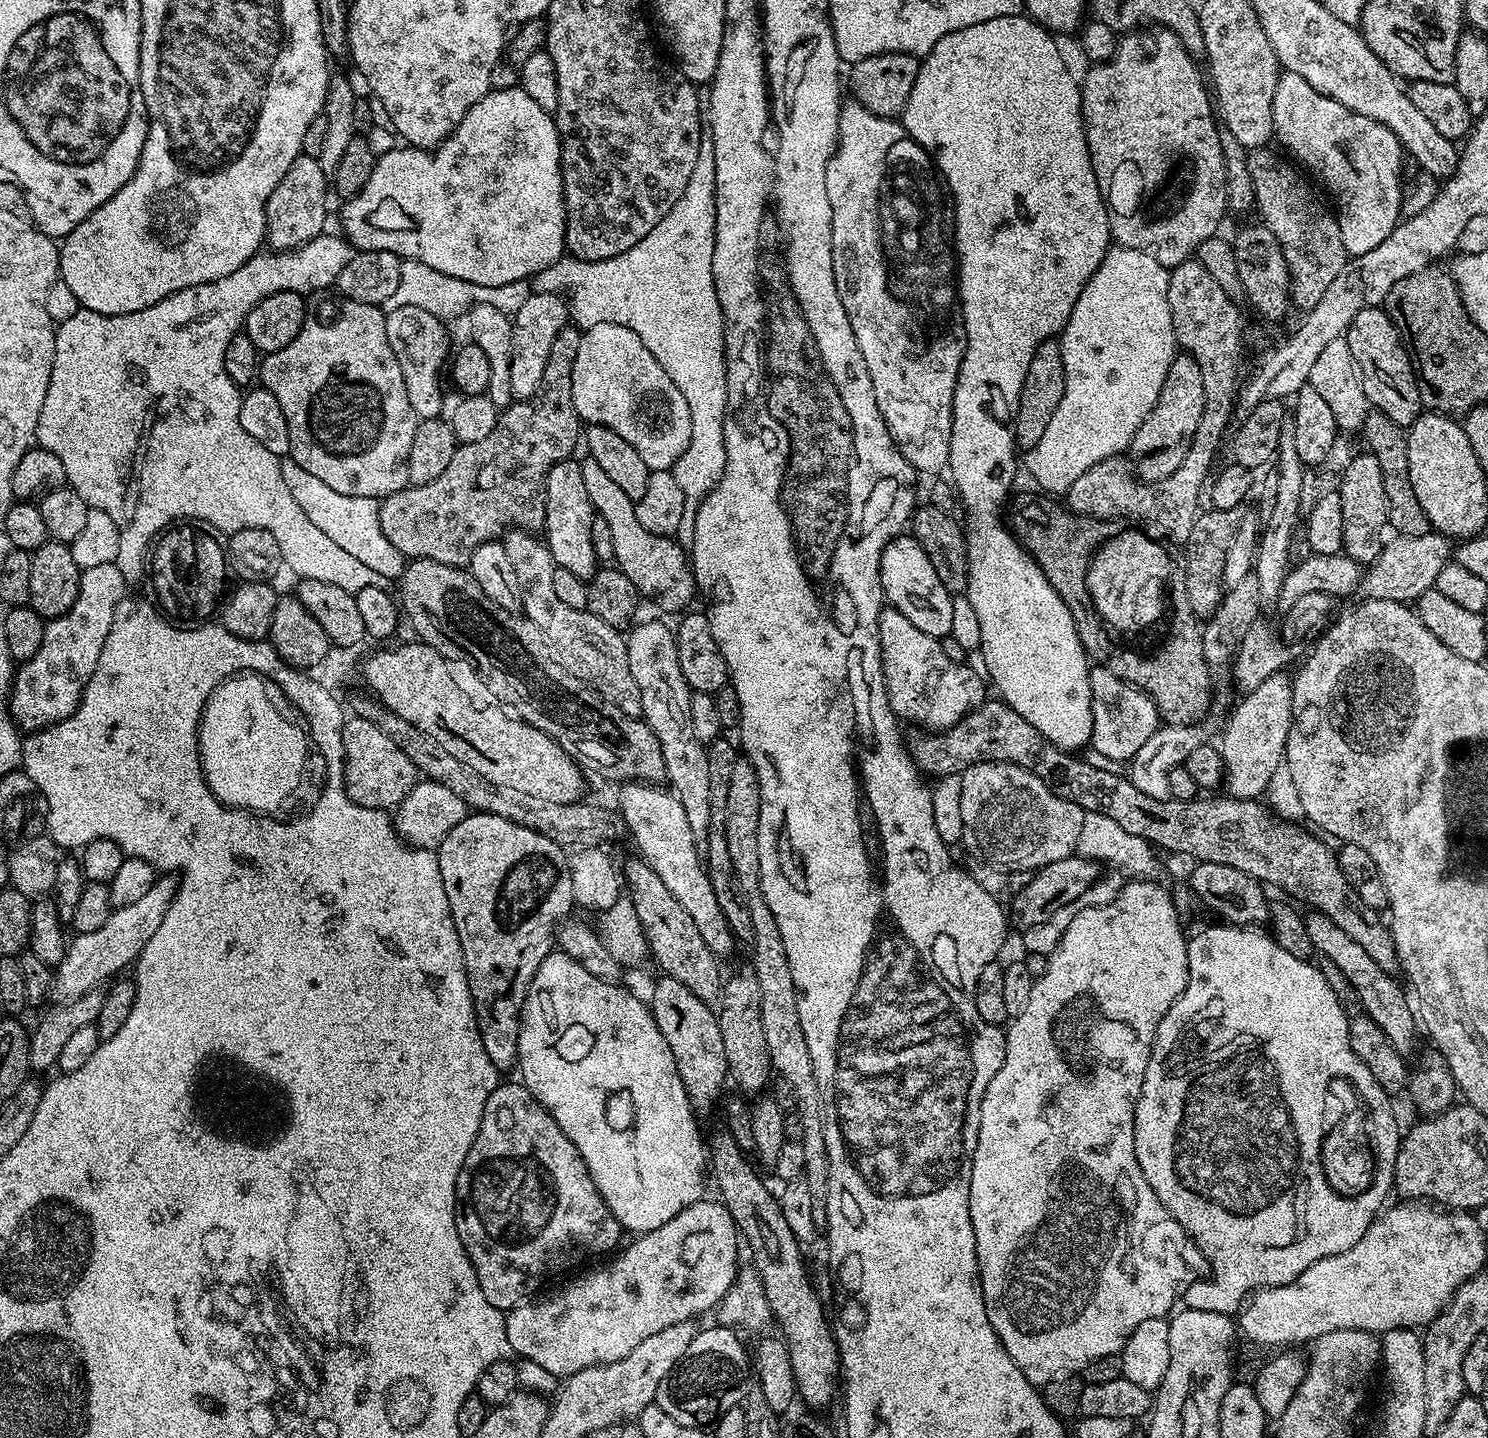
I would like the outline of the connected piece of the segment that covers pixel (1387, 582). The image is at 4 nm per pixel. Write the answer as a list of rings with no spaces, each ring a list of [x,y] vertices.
[[[1429,530],[1421,536],[1391,537],[1393,540],[1383,545],[1378,558],[1367,565],[1359,583],[1359,591],[1366,600],[1399,600],[1401,602],[1415,602],[1422,594],[1436,587],[1438,574],[1449,563],[1450,553],[1454,544],[1442,533]]]

